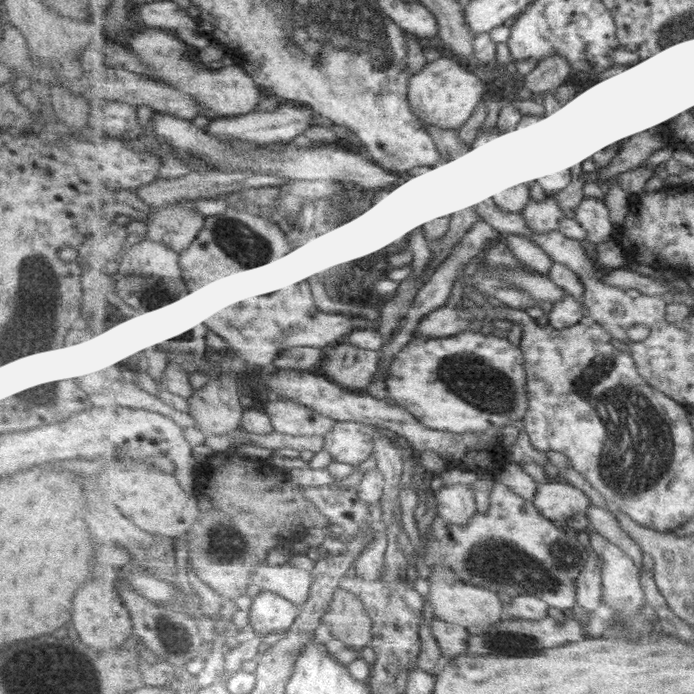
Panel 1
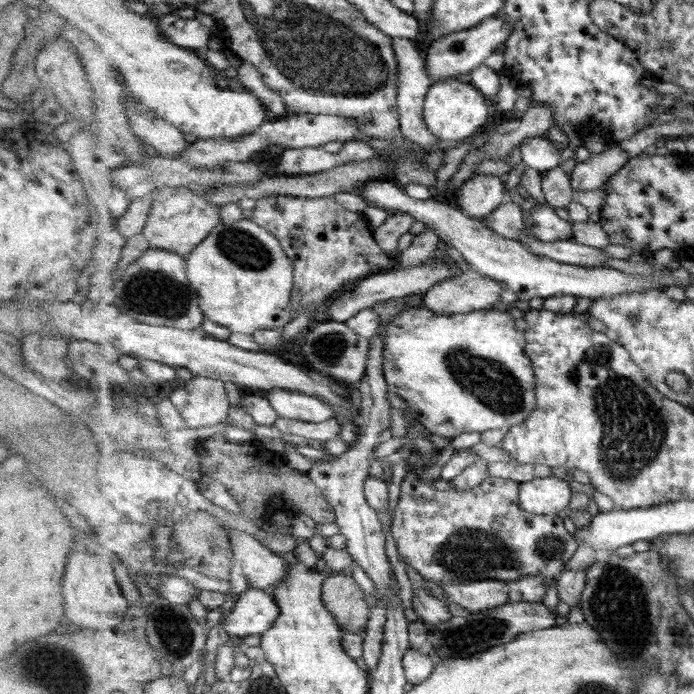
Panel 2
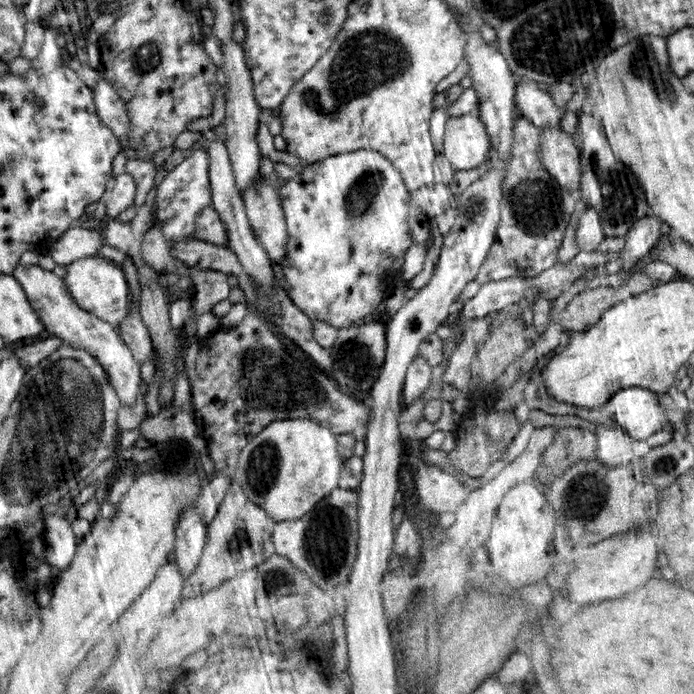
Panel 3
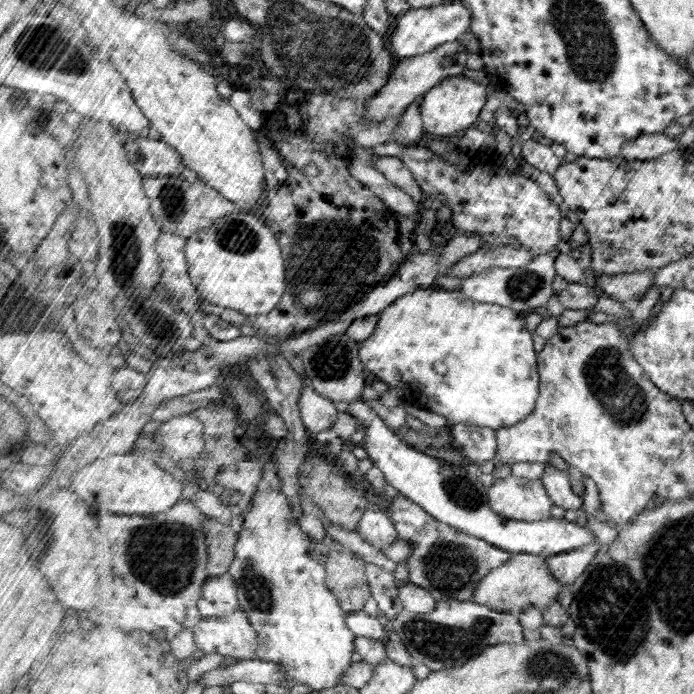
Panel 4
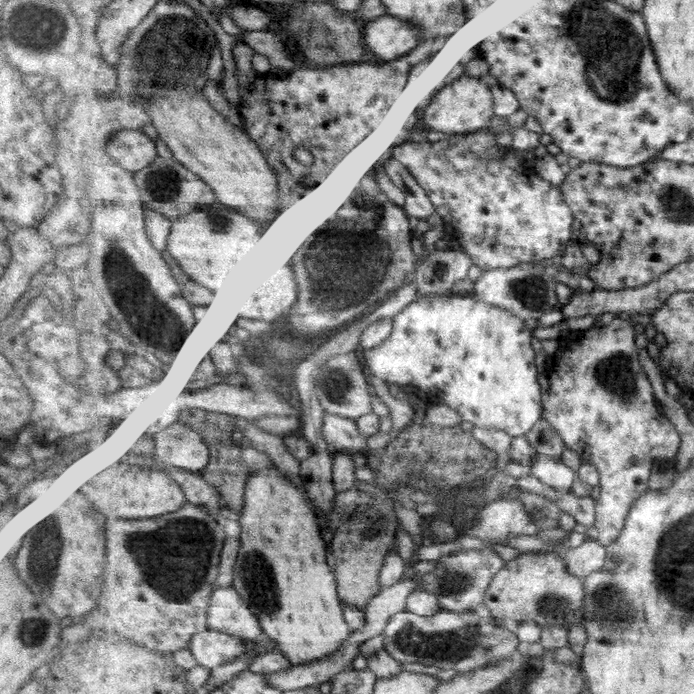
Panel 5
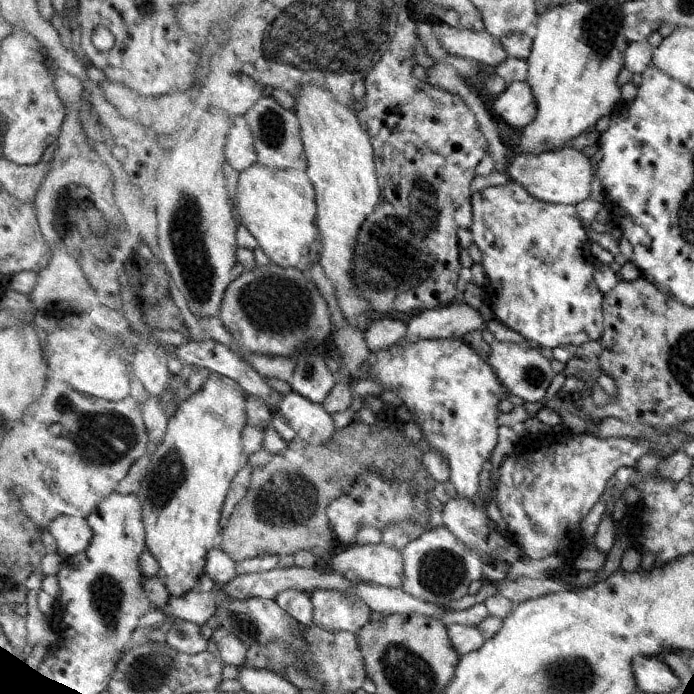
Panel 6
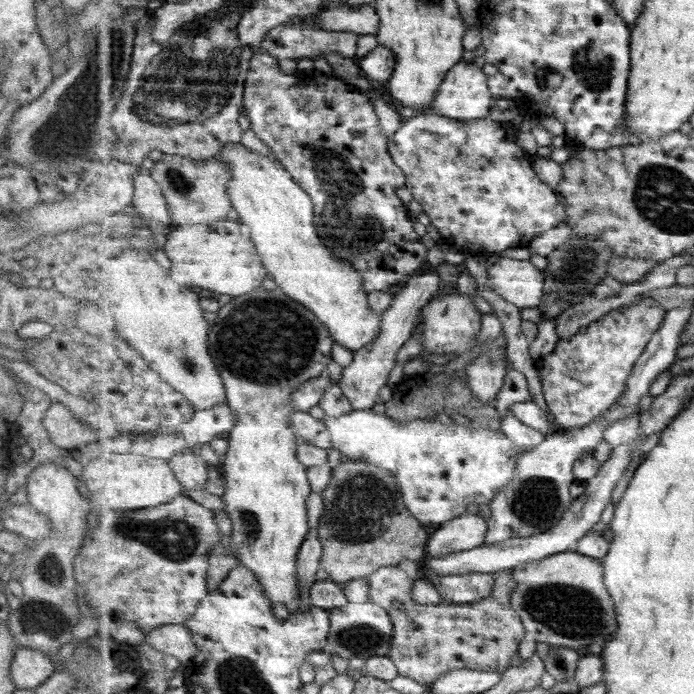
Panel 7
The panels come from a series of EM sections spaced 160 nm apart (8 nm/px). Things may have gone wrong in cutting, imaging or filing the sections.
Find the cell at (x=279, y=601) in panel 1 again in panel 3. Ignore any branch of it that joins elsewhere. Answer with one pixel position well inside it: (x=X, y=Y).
(x=639, y=411)

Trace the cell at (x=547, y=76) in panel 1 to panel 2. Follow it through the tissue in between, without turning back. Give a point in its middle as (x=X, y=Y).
(x=504, y=139)

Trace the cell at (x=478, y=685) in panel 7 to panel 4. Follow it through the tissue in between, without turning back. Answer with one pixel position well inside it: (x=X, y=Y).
(x=390, y=682)

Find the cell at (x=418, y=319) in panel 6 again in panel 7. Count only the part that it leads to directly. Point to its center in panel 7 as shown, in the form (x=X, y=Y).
(x=370, y=371)

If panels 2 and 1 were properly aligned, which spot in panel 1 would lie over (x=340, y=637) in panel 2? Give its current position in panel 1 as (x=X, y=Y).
(x=342, y=642)

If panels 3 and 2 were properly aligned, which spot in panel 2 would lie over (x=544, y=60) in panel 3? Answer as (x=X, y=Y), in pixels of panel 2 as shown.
(x=597, y=589)

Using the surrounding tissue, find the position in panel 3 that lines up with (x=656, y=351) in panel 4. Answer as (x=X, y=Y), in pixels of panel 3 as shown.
(x=299, y=42)

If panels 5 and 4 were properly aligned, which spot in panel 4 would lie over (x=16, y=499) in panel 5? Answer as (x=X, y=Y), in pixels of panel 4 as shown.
(x=23, y=505)

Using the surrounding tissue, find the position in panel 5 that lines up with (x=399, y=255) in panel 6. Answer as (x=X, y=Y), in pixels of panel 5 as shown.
(x=359, y=249)

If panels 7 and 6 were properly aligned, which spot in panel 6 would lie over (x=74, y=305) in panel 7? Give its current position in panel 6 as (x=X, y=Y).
(x=125, y=183)

